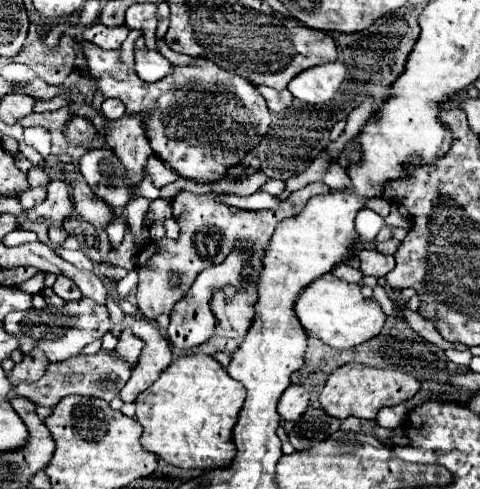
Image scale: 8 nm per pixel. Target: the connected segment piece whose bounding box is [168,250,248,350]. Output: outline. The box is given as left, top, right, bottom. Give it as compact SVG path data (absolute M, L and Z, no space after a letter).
M234 250L226 262L218 264L218 266L212 266L212 268L206 268L202 274L198 274L196 282L192 284L192 290L172 308L170 312L170 326L168 326L168 340L180 348L180 350L186 350L186 348L196 348L200 346L202 342L206 342L212 334L214 334L214 326L216 326L216 320L212 318L212 312L210 312L210 298L214 294L214 290L222 288L222 286L228 286L228 284L238 284L238 282L244 282L244 276L242 276L242 270L246 268L246 262L248 262L248 252L244 250Z

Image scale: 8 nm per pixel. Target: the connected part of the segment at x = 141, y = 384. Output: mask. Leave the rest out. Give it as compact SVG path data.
M136 320L132 324L132 330L138 338L144 340L144 350L140 356L140 362L132 372L132 378L126 382L124 390L120 392L120 398L124 402L134 402L138 394L144 392L152 382L158 378L158 374L170 366L172 352L166 338L160 336L158 328L154 326L154 320Z

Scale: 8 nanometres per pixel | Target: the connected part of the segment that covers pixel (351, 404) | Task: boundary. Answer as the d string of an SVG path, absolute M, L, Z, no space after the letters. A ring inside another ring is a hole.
M346 364L328 376L326 386L320 394L320 406L338 420L344 420L348 416L374 420L380 408L398 406L410 400L418 390L420 390L420 382L406 372L380 370L364 364Z

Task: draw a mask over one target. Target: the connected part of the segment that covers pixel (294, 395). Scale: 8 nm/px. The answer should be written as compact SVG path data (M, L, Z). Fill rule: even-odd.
M288 386L278 402L278 414L282 416L282 420L288 422L296 422L308 408L308 392L304 386Z

